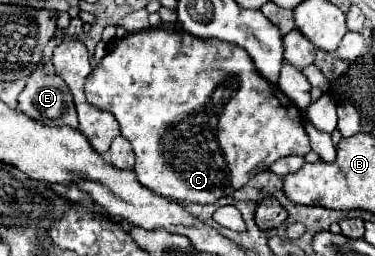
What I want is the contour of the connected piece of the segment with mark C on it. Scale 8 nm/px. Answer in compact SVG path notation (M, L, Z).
M162 28L126 34L86 78L86 98L116 116L122 136L134 148L138 180L152 192L184 204L214 204L278 158L310 152L300 108L278 86L260 78L246 50L232 42L200 40Z

